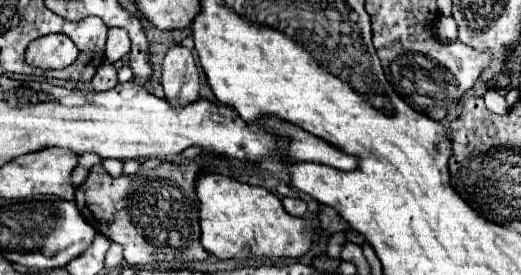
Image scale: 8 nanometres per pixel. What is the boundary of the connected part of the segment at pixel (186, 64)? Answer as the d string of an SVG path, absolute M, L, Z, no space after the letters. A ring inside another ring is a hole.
M175 45L167 51L161 83L165 89L165 99L175 107L183 107L199 99L199 71L189 49Z

